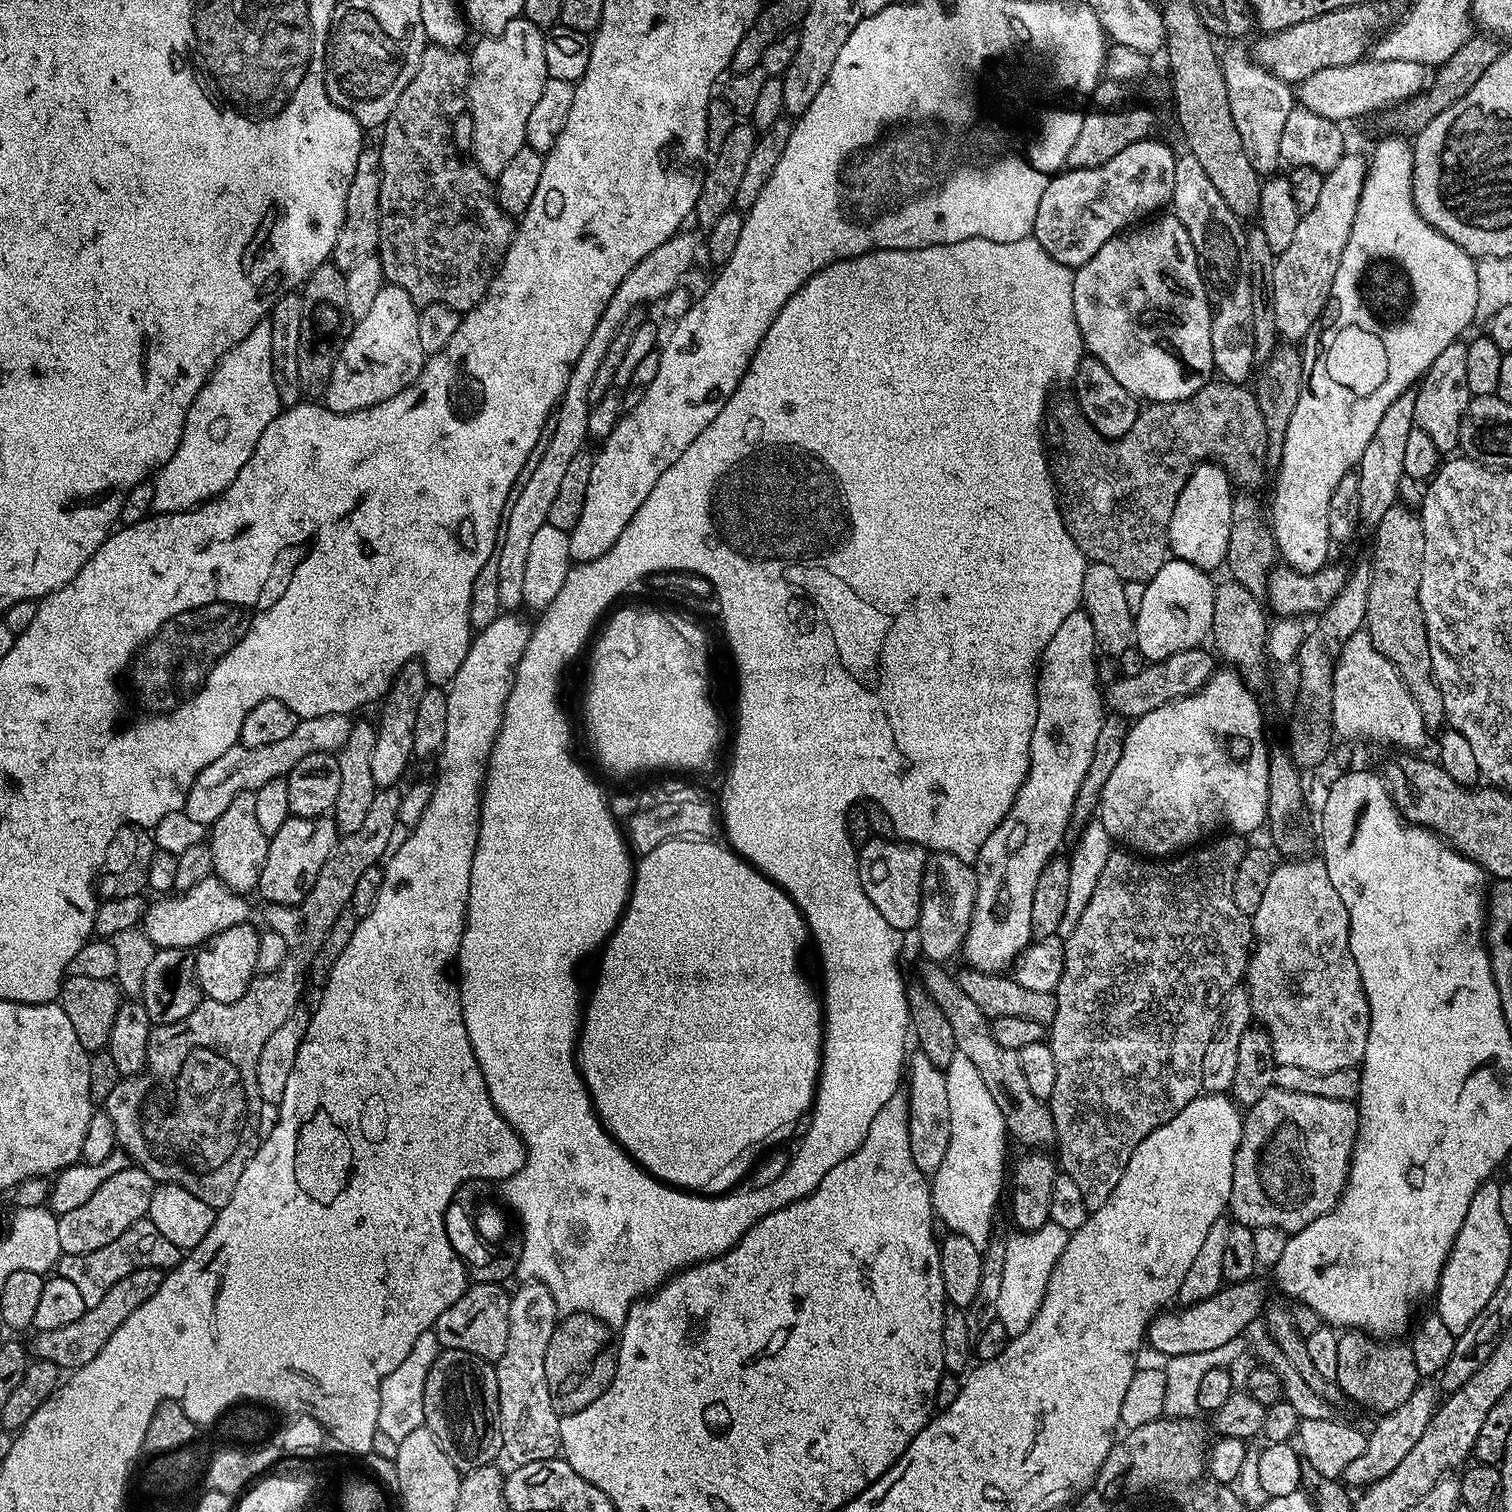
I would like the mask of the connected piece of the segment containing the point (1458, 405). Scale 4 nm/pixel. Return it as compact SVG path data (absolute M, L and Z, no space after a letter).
M1464 342L1446 346L1446 350L1442 350L1442 354L1434 358L1434 362L1428 367L1415 389L1415 427L1426 430L1426 434L1430 434L1430 439L1433 440L1434 446L1438 446L1441 454L1452 454L1459 449L1462 416L1466 414L1466 406L1473 398L1466 378L1467 349L1467 343Z

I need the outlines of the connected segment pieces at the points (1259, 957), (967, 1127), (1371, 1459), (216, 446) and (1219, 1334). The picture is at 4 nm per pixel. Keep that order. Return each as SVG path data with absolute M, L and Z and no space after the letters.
M1292 858L1273 867L1262 903L1250 917L1254 943L1248 958L1246 987L1252 1015L1267 1032L1277 1064L1302 1066L1302 1070L1311 1072L1346 1070L1364 1063L1370 1006L1358 974L1358 962L1350 954L1346 906L1342 906L1338 890L1330 883L1323 859L1308 859Z
M957 1055L954 1062L944 1073L946 1078L946 1098L950 1101L950 1146L946 1146L946 1158L942 1158L942 1166L938 1166L936 1175L931 1181L932 1207L935 1215L948 1227L949 1233L957 1232L970 1242L984 1246L993 1235L992 1219L996 1216L996 1207L1000 1204L1000 1195L1006 1192L1006 1170L1008 1164L1008 1144L1010 1137L1008 1127L1002 1118L1002 1110L998 1110L998 1102L994 1102L990 1090L986 1090L986 1082L982 1082L982 1074L978 1074L974 1062L970 1058Z
M1424 1382L1416 1387L1414 1394L1410 1394L1410 1398L1406 1398L1406 1402L1402 1402L1402 1406L1398 1406L1398 1410L1381 1415L1377 1419L1380 1421L1377 1422L1376 1429L1367 1433L1366 1450L1362 1454L1358 1454L1358 1458L1354 1458L1354 1462L1350 1462L1350 1466L1346 1466L1342 1477L1343 1483L1348 1486L1354 1484L1360 1488L1386 1478L1386 1474L1393 1472L1398 1466L1398 1462L1402 1462L1402 1458L1406 1458L1406 1454L1410 1454L1410 1450L1417 1444L1418 1438L1422 1438L1422 1430L1426 1430L1437 1407L1437 1385L1432 1382Z
M265 318L242 338L228 353L216 363L216 369L208 375L208 381L198 390L190 410L186 414L184 433L180 439L178 450L155 473L151 481L154 486L153 513L188 512L191 508L199 508L208 500L215 500L221 492L227 492L230 482L238 478L238 470L246 466L250 454L254 454L254 446L260 444L262 430L270 426L270 422L281 412L282 405L278 398L278 390L274 386L272 359L270 358L271 319Z
M1255 1279L1245 1280L1242 1284L1228 1284L1219 1288L1214 1295L1206 1298L1197 1304L1190 1304L1181 1307L1181 1312L1172 1312L1173 1310L1165 1310L1159 1316L1155 1316L1148 1324L1148 1334L1146 1344L1153 1348L1156 1352L1161 1352L1164 1358L1174 1355L1186 1354L1194 1351L1208 1351L1217 1349L1218 1346L1225 1345L1230 1338L1235 1336L1243 1336L1248 1332L1247 1328L1261 1319L1262 1313L1266 1308L1264 1302L1264 1292L1256 1285Z

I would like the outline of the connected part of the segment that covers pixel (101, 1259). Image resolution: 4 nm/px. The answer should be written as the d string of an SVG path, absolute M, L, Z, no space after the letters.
M150 1219L134 1222L114 1242L106 1242L106 1246L98 1246L98 1250L90 1250L86 1254L64 1254L60 1257L58 1265L58 1274L62 1278L70 1278L74 1282L74 1287L82 1294L82 1302L85 1308L98 1306L102 1298L106 1298L106 1290L114 1286L114 1282L122 1282L126 1274L134 1274L134 1270L143 1268L158 1268L161 1270L171 1270L180 1263L182 1251L178 1246L174 1246L154 1226Z

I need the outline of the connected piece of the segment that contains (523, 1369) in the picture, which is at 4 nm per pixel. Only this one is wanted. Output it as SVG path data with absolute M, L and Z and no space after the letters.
M524 1282L521 1285L517 1292L511 1293L510 1334L502 1358L494 1364L498 1378L500 1443L503 1455L508 1455L513 1465L550 1460L561 1451L560 1417L554 1410L554 1402L550 1402L550 1386L546 1386L546 1346L550 1346L550 1334L554 1334L558 1323L556 1303L544 1284Z

